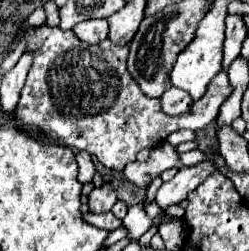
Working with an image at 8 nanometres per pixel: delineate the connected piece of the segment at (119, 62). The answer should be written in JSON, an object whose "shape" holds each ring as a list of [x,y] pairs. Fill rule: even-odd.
{"shape":[[[48,24],[28,28],[26,34],[26,52],[32,54],[32,68],[28,72],[26,84],[20,94],[20,102],[16,106],[16,120],[28,130],[44,134],[50,142],[68,146],[72,150],[86,150],[92,156],[96,156],[106,168],[112,170],[124,170],[128,162],[136,160],[136,154],[140,150],[152,150],[158,144],[162,144],[172,132],[180,128],[188,130],[200,130],[206,128],[214,118],[218,116],[218,106],[224,102],[224,98],[230,94],[232,86],[226,78],[226,74],[218,74],[214,82],[210,84],[210,90],[202,96],[202,100],[192,104],[192,110],[182,116],[168,116],[160,108],[160,98],[148,98],[142,94],[140,86],[134,82],[134,78],[126,70],[128,60],[128,46],[116,46],[110,40],[104,40],[96,46],[90,46],[76,38],[74,32],[64,32],[60,26],[52,28]]]}

